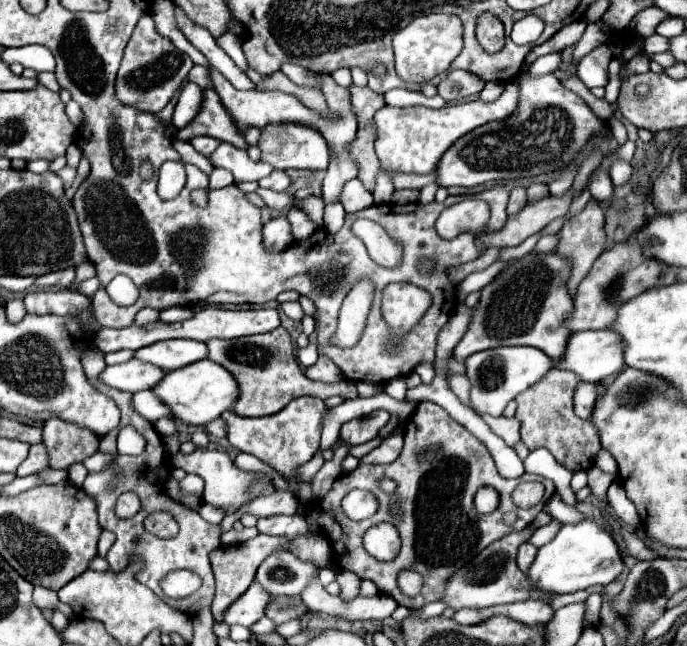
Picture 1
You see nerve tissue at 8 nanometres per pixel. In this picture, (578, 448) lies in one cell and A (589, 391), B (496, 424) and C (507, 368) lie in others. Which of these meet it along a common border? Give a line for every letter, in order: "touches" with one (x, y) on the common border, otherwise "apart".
A: touches (572, 405)
B: touches (518, 427)
C: touches (533, 383)

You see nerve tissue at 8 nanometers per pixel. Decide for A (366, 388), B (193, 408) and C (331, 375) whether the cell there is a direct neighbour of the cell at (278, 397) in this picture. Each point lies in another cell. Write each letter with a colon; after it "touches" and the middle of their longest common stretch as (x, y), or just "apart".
A: touches (356, 389)
B: touches (228, 374)
C: touches (321, 381)

